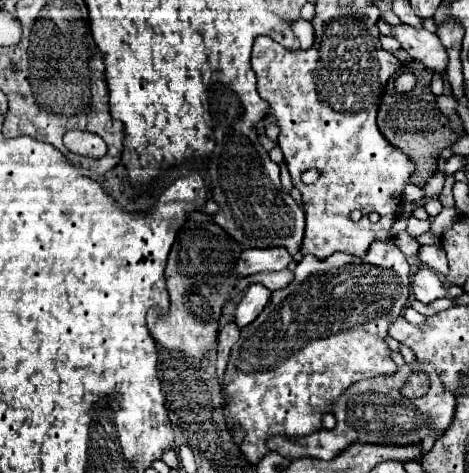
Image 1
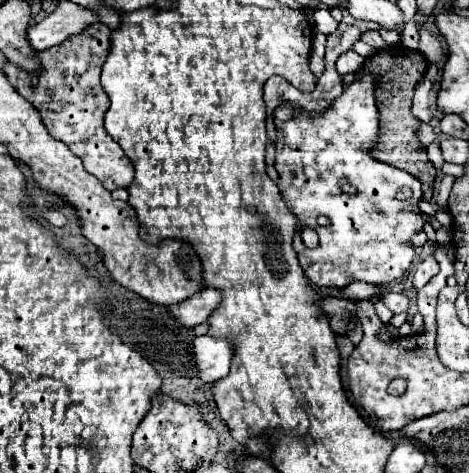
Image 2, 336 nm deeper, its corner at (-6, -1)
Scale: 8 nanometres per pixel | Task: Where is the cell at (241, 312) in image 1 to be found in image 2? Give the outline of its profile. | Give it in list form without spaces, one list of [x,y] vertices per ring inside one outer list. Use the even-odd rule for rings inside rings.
[[[202,335],[202,337],[196,337],[192,345],[194,345],[192,351],[194,351],[202,381],[214,383],[228,375],[232,355],[234,355],[234,345],[230,339]]]

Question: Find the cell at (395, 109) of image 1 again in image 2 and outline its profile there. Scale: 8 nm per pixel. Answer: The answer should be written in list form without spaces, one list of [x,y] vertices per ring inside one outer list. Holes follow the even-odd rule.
[[[396,45],[396,47],[388,47],[386,51],[378,51],[372,57],[368,57],[362,71],[342,77],[344,83],[350,83],[350,81],[358,79],[358,75],[362,75],[362,73],[368,73],[368,71],[380,73],[380,81],[376,87],[376,105],[378,105],[378,113],[380,113],[380,139],[378,139],[376,151],[372,155],[378,161],[384,161],[388,165],[404,169],[404,171],[412,173],[416,179],[420,179],[422,201],[430,201],[430,197],[432,197],[436,169],[428,159],[426,147],[418,139],[418,127],[422,121],[416,119],[410,111],[410,99],[412,99],[410,91],[414,91],[416,83],[424,77],[426,69],[428,69],[428,61],[420,51],[412,51],[402,45]]]

